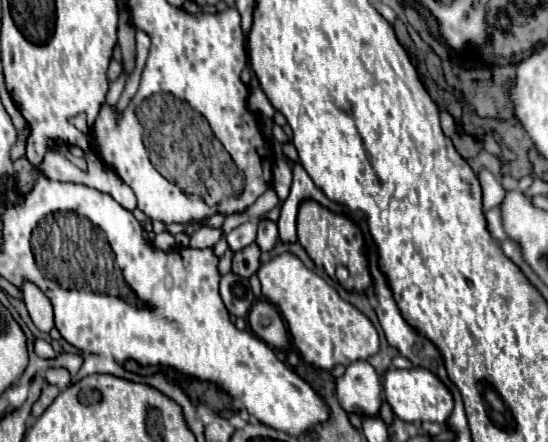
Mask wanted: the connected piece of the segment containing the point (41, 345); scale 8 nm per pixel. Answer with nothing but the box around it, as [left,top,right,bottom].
[34,338,54,360]

